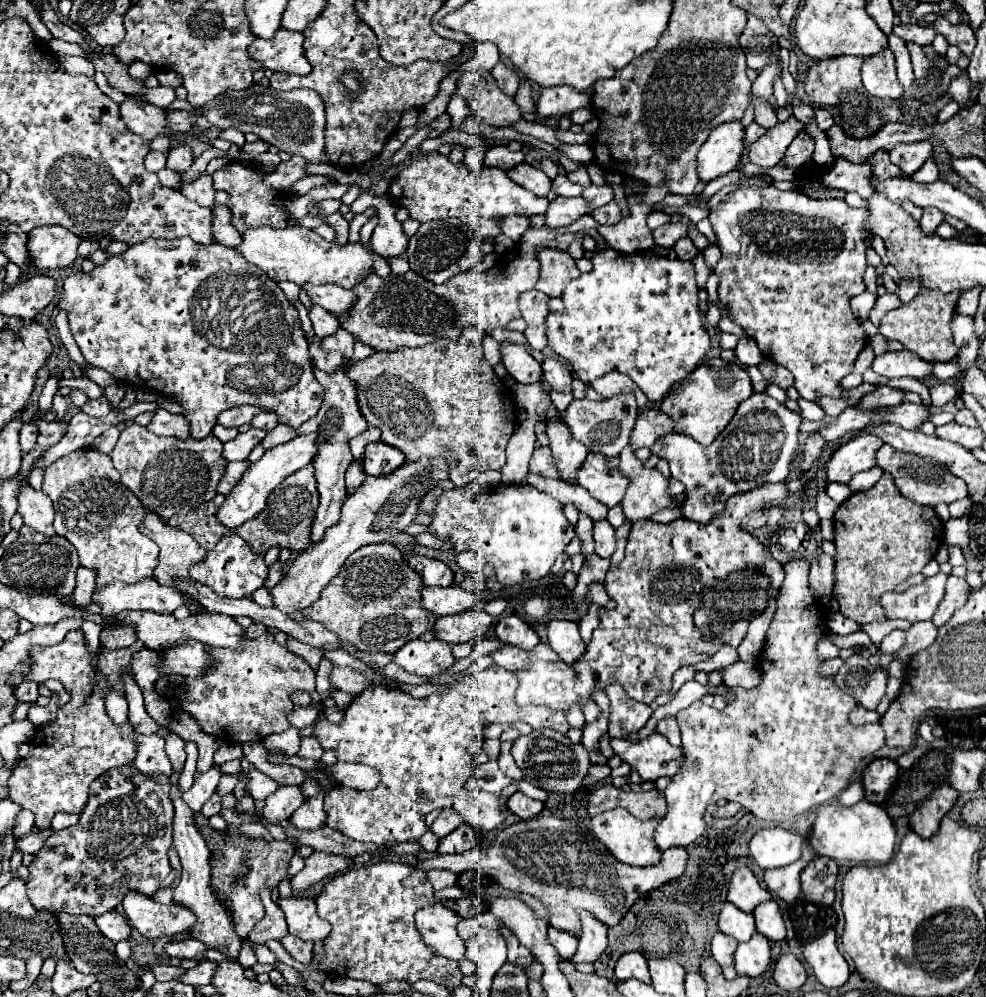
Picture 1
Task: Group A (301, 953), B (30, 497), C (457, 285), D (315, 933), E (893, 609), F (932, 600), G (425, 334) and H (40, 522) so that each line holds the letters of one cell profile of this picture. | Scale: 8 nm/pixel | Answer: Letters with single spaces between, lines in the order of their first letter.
A
B H
C G
D
E F

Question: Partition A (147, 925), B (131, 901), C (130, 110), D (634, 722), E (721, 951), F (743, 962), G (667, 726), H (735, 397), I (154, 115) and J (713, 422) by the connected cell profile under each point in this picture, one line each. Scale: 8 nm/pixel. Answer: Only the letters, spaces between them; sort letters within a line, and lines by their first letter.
A B
C I
D
E
F
G
H J

